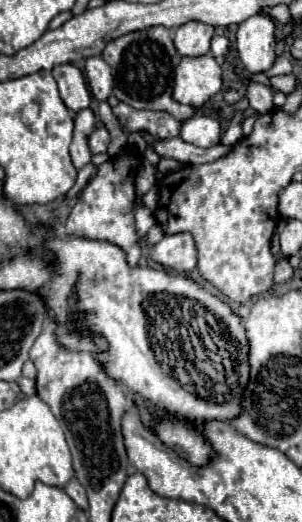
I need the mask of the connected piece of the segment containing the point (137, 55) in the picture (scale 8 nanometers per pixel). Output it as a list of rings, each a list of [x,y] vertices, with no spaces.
[[[151,26],[147,30],[123,34],[105,46],[101,58],[113,68],[113,78],[115,78],[113,94],[121,102],[125,102],[137,110],[169,112],[179,122],[191,118],[197,112],[195,106],[183,106],[171,98],[173,72],[175,72],[175,66],[179,64],[181,56],[175,50],[171,34],[165,26]]]

